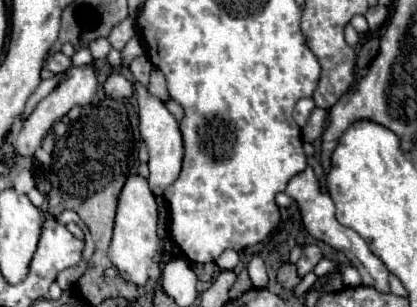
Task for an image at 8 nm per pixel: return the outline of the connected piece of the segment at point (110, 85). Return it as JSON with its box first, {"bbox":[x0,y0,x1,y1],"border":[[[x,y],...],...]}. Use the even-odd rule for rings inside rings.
{"bbox":[104,72,132,98],"border":[[[114,72],[104,82],[104,92],[112,98],[128,98],[128,96],[132,96],[132,82],[128,78],[124,78],[122,74]]]}

